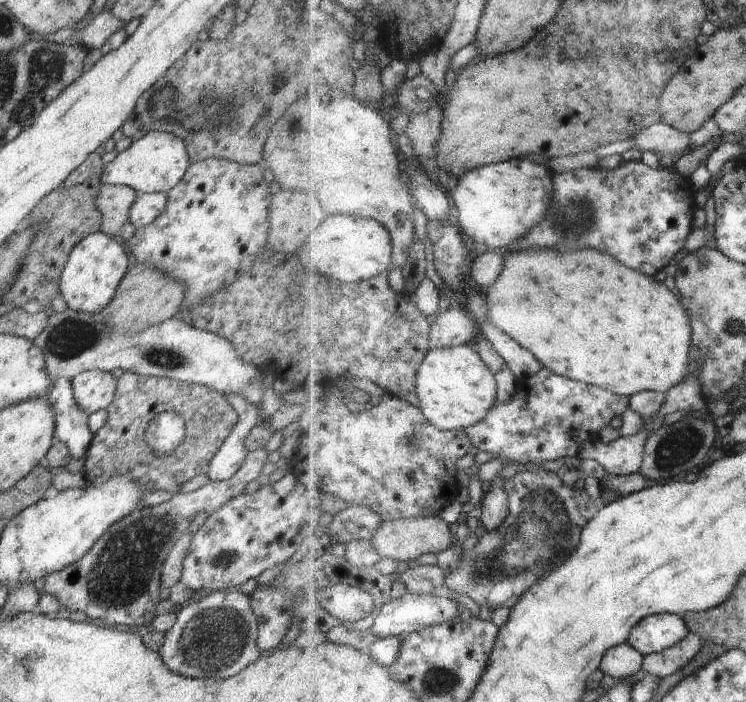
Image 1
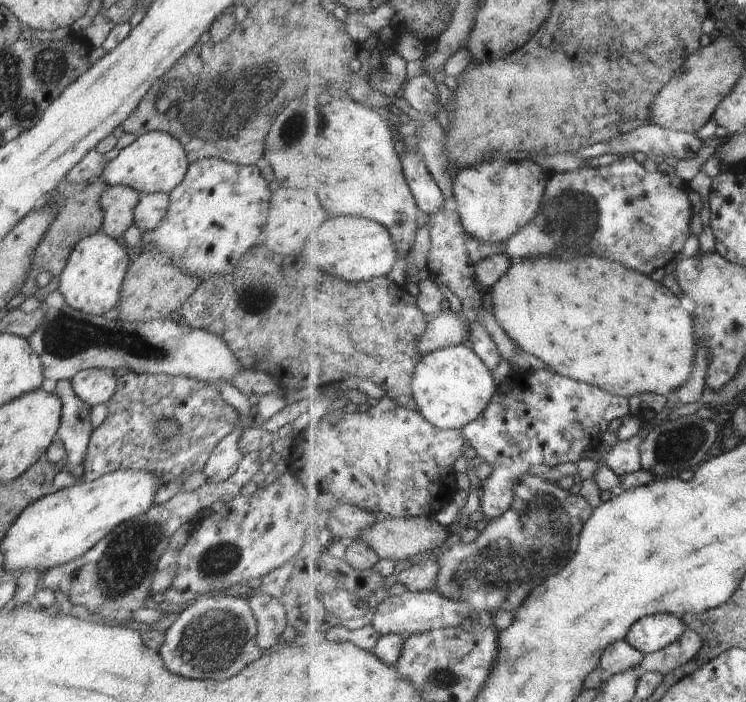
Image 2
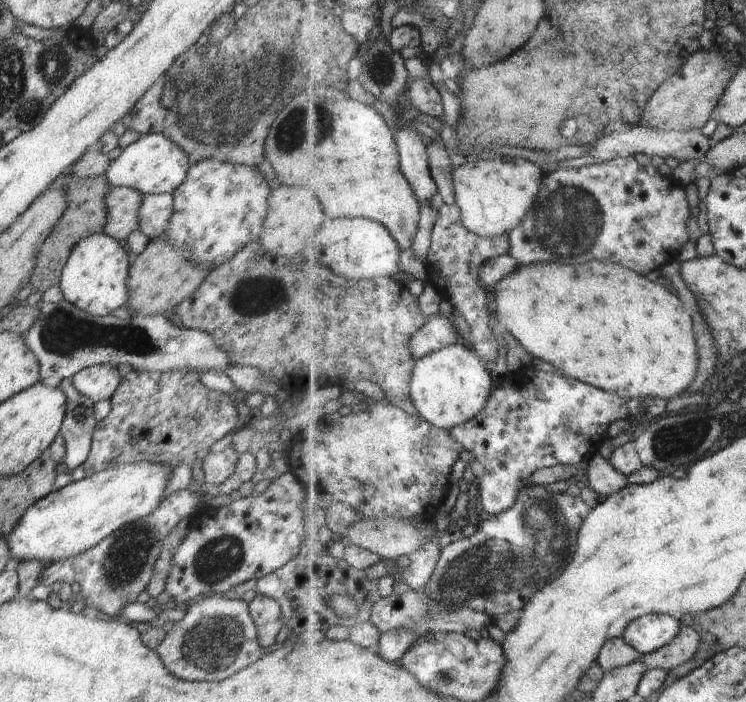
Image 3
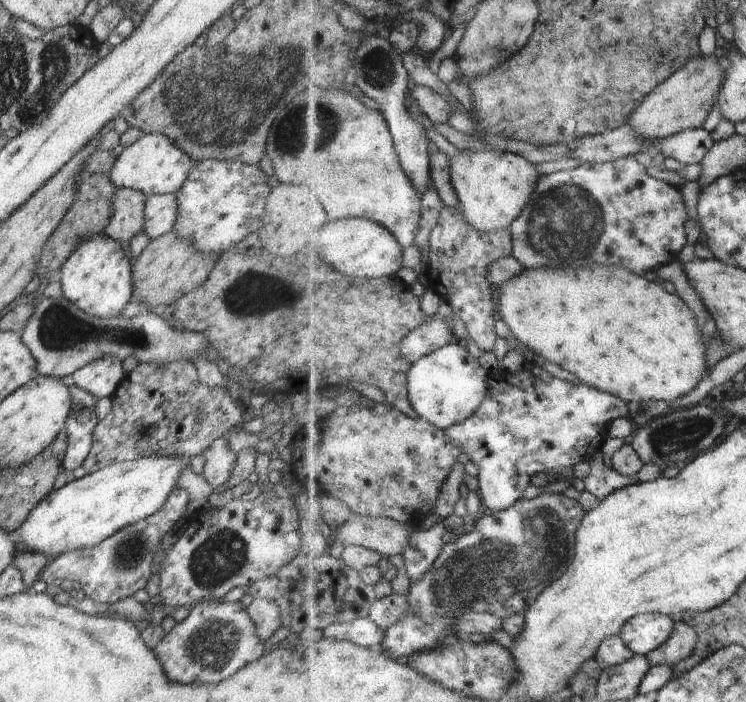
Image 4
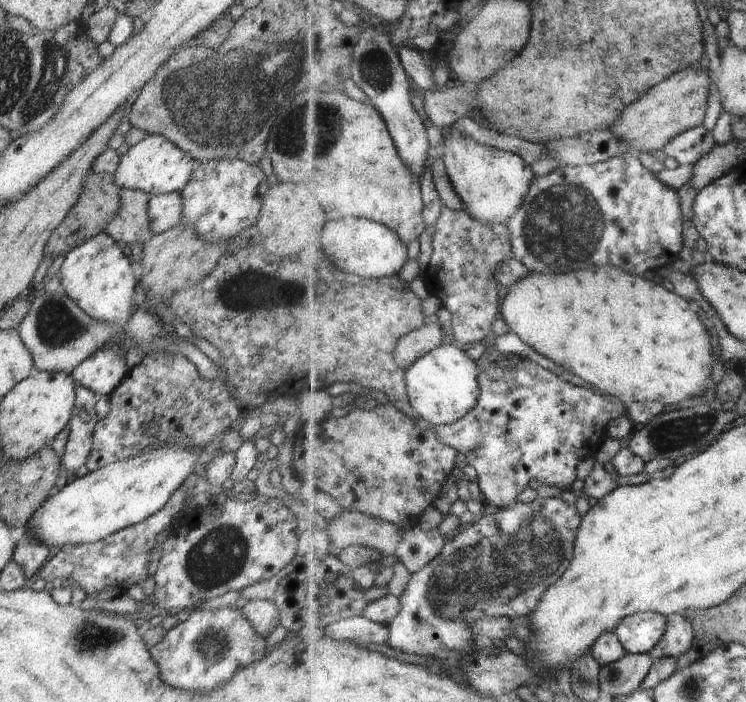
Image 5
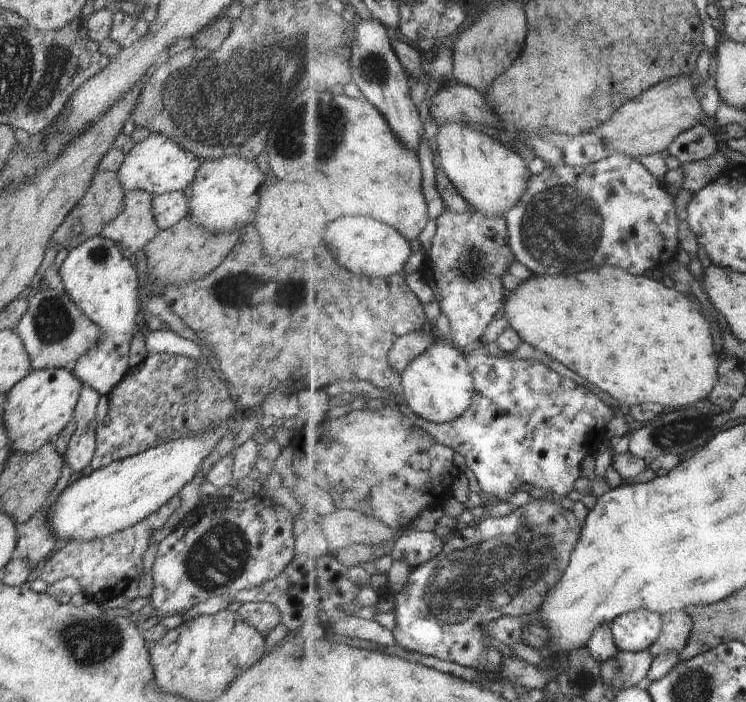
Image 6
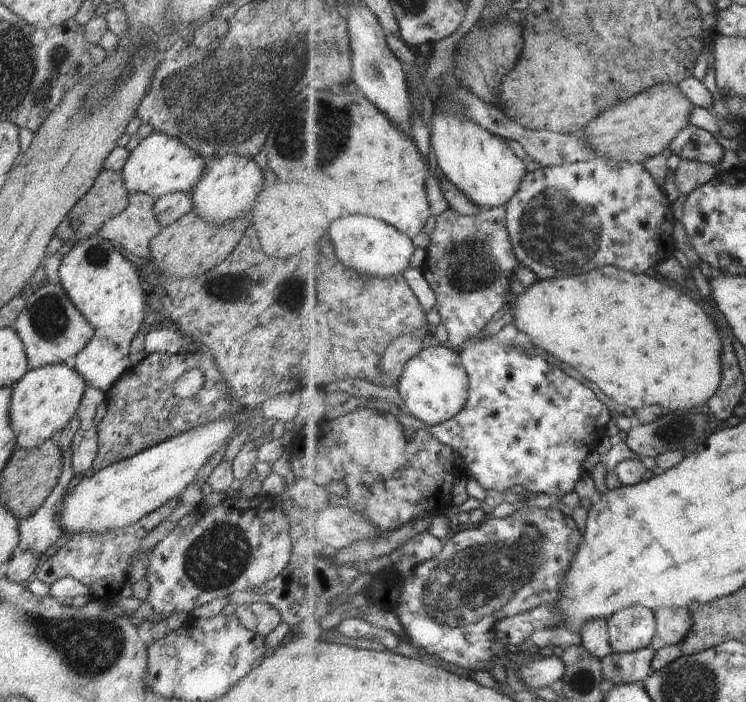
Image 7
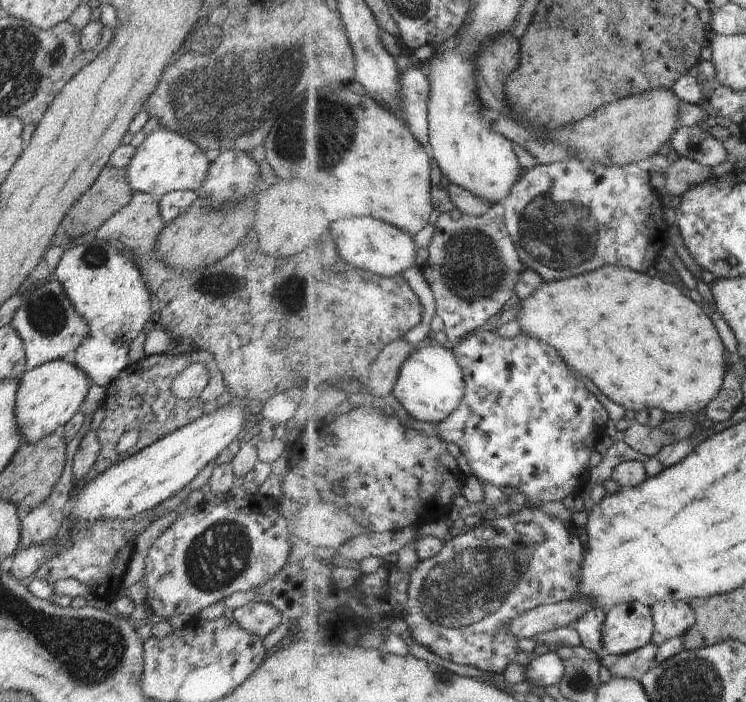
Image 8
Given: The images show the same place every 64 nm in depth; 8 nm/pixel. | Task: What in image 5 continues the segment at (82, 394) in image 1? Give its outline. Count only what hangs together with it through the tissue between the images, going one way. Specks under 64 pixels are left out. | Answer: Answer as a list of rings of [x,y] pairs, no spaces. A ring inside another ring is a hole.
[[[109,343],[97,352],[94,352],[89,358],[86,358],[75,370],[71,376],[76,385],[87,387],[96,395],[109,396],[127,376],[127,352],[123,350],[120,343]]]

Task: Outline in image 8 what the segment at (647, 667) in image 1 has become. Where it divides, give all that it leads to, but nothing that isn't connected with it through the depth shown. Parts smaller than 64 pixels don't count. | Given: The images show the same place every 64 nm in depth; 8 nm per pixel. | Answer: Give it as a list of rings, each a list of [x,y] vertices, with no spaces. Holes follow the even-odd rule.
[[[658,602],[654,604],[653,614],[656,622],[653,641],[656,646],[684,637],[698,622],[696,611],[689,602]]]

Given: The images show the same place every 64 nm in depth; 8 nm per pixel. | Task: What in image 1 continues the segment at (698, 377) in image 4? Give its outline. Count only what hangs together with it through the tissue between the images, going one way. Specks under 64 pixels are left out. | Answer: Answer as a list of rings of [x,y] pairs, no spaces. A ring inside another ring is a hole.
[[[598,249],[574,254],[560,254],[556,250],[511,250],[505,253],[505,257],[506,268],[502,276],[486,291],[490,322],[518,340],[552,372],[629,397],[644,391],[668,394],[687,378],[692,364],[694,336],[690,314],[680,302],[681,297],[663,282],[618,262],[612,254],[598,252]]]

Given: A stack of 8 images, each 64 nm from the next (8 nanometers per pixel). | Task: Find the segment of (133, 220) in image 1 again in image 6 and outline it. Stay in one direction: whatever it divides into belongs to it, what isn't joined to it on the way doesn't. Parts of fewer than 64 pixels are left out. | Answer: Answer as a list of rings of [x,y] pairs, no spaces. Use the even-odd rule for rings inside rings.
[[[172,192],[153,198],[152,215],[158,229],[168,229],[183,220],[189,213],[189,199],[183,192]]]

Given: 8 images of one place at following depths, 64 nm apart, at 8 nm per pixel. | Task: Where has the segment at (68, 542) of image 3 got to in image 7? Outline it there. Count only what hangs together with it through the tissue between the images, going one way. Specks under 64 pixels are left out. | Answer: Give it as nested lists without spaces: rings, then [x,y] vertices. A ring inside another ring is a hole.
[[[239,416],[208,422],[84,477],[62,500],[60,528],[72,535],[102,534],[130,526],[169,500],[179,499],[208,458],[230,442],[241,428],[237,426],[241,426]]]

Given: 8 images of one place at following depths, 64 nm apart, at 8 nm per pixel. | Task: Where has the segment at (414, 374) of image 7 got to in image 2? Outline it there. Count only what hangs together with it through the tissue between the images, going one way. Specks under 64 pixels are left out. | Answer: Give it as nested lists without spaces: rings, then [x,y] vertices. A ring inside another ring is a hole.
[[[465,344],[452,345],[424,355],[412,382],[419,411],[441,429],[459,430],[480,420],[499,391],[488,367],[483,357]]]

